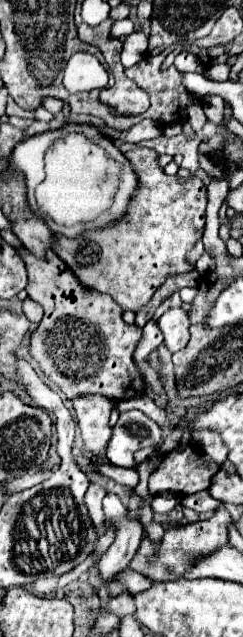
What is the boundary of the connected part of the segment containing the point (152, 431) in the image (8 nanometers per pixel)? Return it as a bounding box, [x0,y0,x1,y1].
[106,411,164,467]

